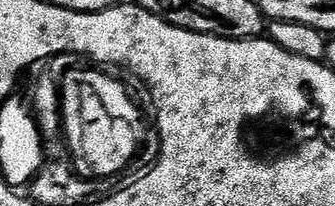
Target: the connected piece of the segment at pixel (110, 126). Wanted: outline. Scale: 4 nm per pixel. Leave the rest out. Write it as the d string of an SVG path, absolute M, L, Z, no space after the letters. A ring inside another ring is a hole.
M70 75L70 83L60 83L60 86L68 155L78 155L78 167L86 175L110 175L134 151L134 135L138 135L140 121L134 115L131 92L117 78L98 79L98 75Z

